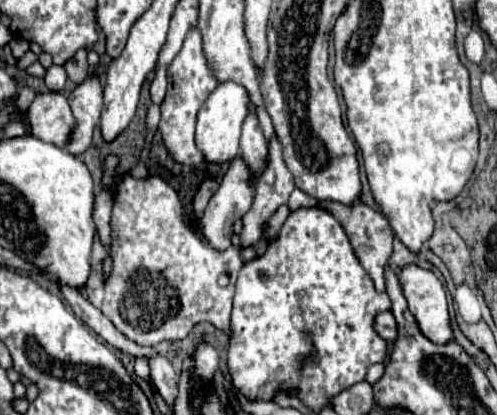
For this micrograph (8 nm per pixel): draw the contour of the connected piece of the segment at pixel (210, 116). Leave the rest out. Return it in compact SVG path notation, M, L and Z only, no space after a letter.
M222 82L218 88L210 94L206 104L198 112L198 124L196 124L196 148L204 154L206 162L212 164L224 164L238 156L240 148L240 128L248 114L248 92L244 86L236 82Z

